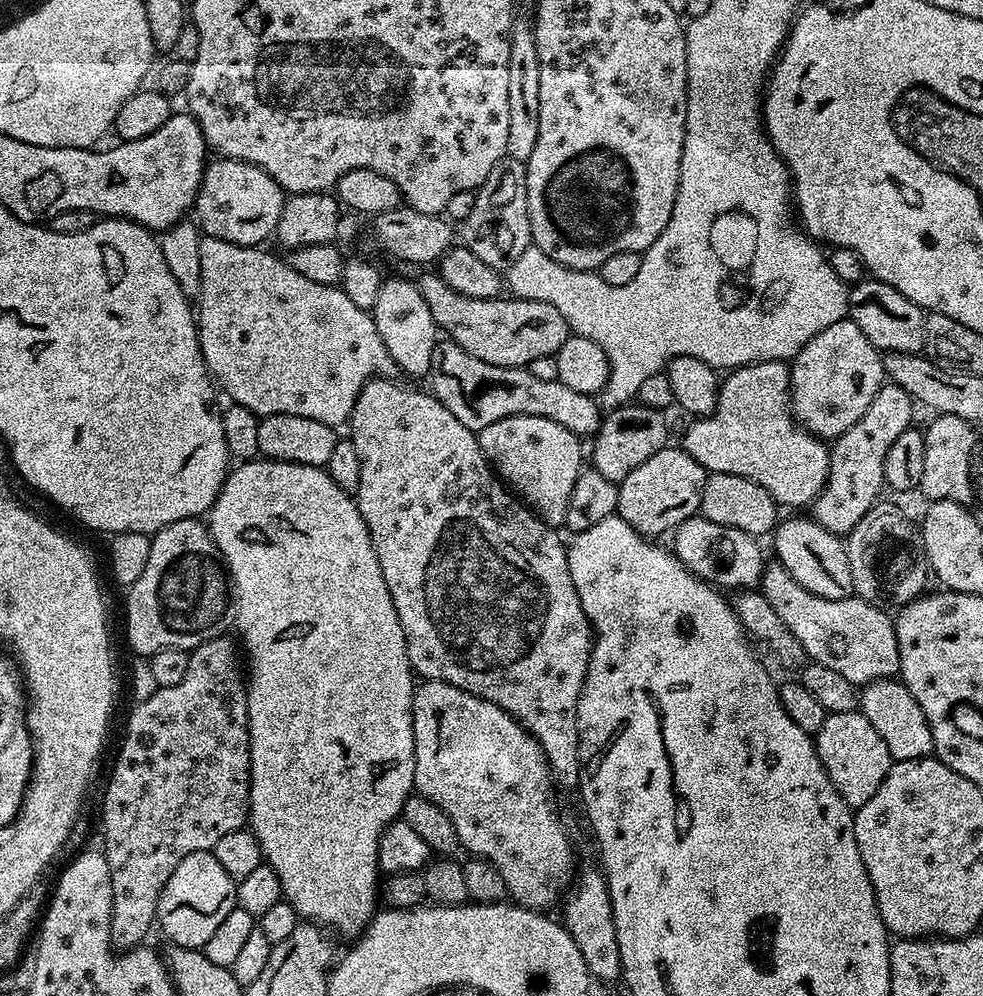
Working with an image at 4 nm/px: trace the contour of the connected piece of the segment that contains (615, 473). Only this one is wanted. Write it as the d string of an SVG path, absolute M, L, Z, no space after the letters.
M629 402L613 408L603 417L599 432L596 433L590 452L590 464L610 482L619 485L646 458L654 458L658 450L669 447L668 424L664 421L665 413L656 408L647 408L641 402Z

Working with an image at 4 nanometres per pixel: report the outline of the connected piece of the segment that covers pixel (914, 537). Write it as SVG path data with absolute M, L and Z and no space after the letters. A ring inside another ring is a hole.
M876 503L862 522L847 533L852 591L871 604L903 606L929 587L930 569L919 527L915 523L912 525L911 518L898 505L884 503Z

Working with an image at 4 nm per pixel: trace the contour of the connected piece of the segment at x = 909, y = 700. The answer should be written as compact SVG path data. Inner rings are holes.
M896 678L872 680L863 685L858 692L858 710L878 730L882 742L886 742L886 750L890 750L893 761L921 760L924 756L932 756L932 735L926 722L926 714L922 714L922 706L914 702L914 694L906 690L906 686Z

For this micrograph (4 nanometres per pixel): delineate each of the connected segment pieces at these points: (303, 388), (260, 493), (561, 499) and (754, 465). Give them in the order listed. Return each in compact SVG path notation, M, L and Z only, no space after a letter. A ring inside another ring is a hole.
M204 236L200 241L202 250L202 286L198 297L198 327L200 330L200 345L204 354L204 360L208 363L208 371L212 373L212 379L229 397L231 403L246 406L258 418L273 416L274 414L290 414L298 418L310 418L323 424L333 426L347 425L352 419L352 412L356 409L356 400L364 391L365 384L373 378L388 378L393 375L394 363L391 354L387 352L382 338L376 329L371 311L364 311L351 301L343 287L335 284L319 284L310 282L298 270L294 270L291 263L279 260L268 252L263 252L263 247L247 248L231 244L225 240L219 240L213 236Z
M248 458L237 464L240 465L237 468L235 465L229 471L218 498L212 504L210 531L234 585L234 628L240 631L239 639L247 659L248 656L252 659L252 672L250 668L246 676L250 734L250 831L258 838L264 860L274 870L274 874L278 874L278 882L282 882L284 891L283 899L295 910L297 917L321 925L333 933L341 932L344 936L356 938L367 929L378 912L376 895L382 892L380 845L384 834L390 824L401 819L404 804L414 792L414 673L408 661L402 622L398 622L398 610L394 610L386 578L382 578L382 566L378 566L378 554L356 501L337 486L328 471L267 458Z
M511 416L502 418L502 422L490 422L490 426L478 433L478 439L484 457L492 465L496 475L523 503L531 506L540 519L553 526L563 525L567 521L568 509L572 506L572 492L586 460L585 453L584 456L580 453L581 437L566 430L566 426L558 426L558 422L550 422L550 418Z
M763 360L757 364L747 364L741 368L733 368L727 373L724 385L719 385L716 409L711 416L701 416L691 421L692 425L684 432L682 447L708 473L738 474L742 478L750 478L750 482L758 482L762 490L766 490L776 500L777 505L792 510L811 505L824 489L830 470L832 457L829 445L814 436L796 423L792 414L792 370L785 361Z

